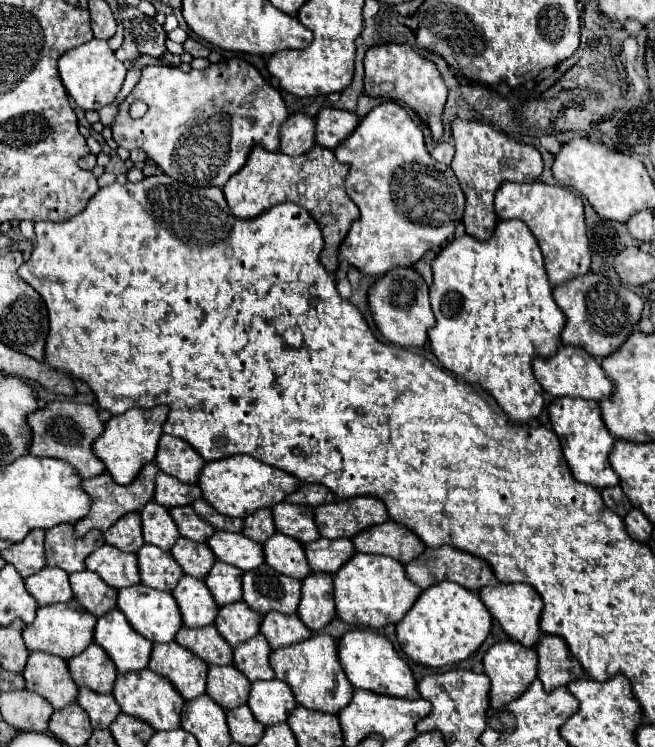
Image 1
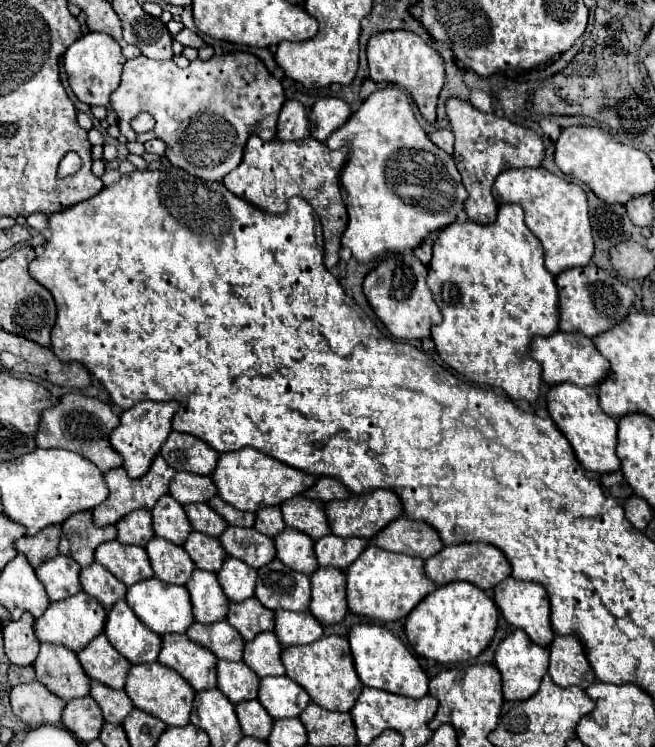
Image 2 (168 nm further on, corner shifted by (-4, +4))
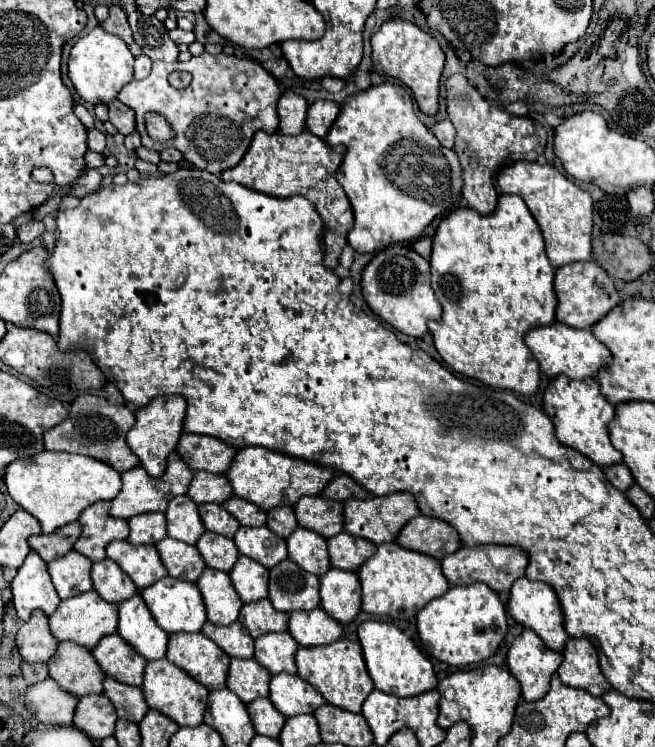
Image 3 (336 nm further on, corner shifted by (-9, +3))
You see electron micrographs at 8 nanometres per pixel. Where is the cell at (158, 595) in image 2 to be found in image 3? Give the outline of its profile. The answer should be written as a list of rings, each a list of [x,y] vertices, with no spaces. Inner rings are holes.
[[[163,577],[157,583],[141,589],[141,597],[147,603],[151,615],[155,617],[157,625],[165,633],[177,633],[177,631],[187,631],[187,633],[197,633],[201,631],[203,623],[207,621],[205,617],[205,605],[201,601],[201,593],[195,583],[187,583],[181,579],[173,577]]]

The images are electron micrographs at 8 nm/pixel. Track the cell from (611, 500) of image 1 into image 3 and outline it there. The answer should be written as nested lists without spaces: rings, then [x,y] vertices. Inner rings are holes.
[[[619,463],[619,465],[609,465],[609,467],[605,467],[603,471],[605,471],[605,475],[607,475],[609,483],[611,483],[615,489],[623,491],[623,493],[625,493],[625,491],[627,491],[627,489],[635,483],[625,463]]]

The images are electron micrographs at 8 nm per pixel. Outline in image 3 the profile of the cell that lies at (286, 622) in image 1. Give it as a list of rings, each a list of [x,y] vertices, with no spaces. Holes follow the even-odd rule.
[[[317,607],[313,611],[293,611],[289,615],[289,633],[301,647],[327,645],[341,637],[343,625],[327,617],[327,613]]]

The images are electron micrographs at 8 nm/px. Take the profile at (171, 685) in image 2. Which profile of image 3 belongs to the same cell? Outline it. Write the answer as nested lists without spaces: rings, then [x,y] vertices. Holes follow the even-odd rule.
[[[167,659],[147,663],[145,673],[143,673],[141,691],[143,691],[143,697],[145,697],[147,705],[149,705],[149,709],[161,711],[169,719],[173,719],[177,725],[181,725],[181,727],[201,725],[203,713],[205,713],[205,707],[207,707],[209,691],[201,683],[197,683],[193,677],[189,677],[183,669],[169,663]]]

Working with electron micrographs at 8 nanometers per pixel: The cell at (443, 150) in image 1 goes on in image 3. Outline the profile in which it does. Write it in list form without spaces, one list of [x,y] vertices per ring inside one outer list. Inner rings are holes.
[[[449,119],[439,121],[431,131],[433,131],[433,135],[439,139],[439,143],[441,143],[443,147],[453,149],[453,141],[455,141],[455,127],[453,127],[453,123],[451,123]]]

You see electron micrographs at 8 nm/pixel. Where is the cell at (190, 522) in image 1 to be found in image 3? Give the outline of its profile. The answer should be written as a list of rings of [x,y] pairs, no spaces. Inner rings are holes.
[[[205,503],[205,505],[199,505],[199,515],[201,515],[201,521],[205,525],[207,531],[213,531],[213,533],[219,533],[223,537],[233,537],[235,531],[239,529],[239,523],[235,521],[233,515],[229,515],[221,505],[217,503]]]

